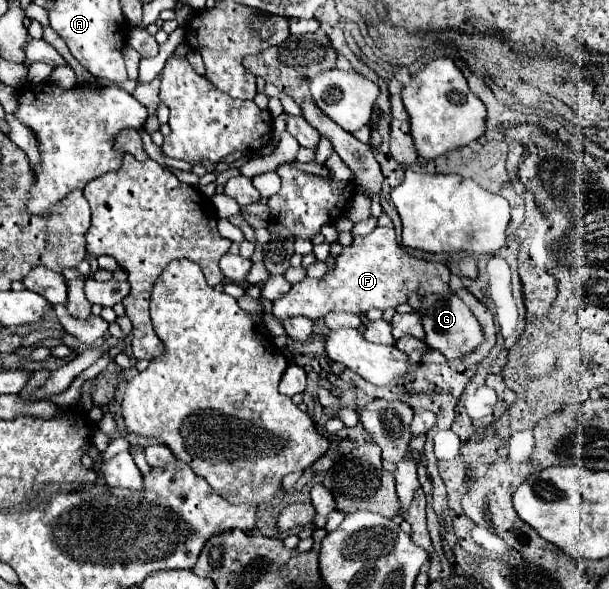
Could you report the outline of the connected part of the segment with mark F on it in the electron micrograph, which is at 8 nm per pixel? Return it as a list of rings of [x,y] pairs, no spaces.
[[[376,227],[364,237],[354,237],[350,247],[344,247],[336,257],[336,267],[320,279],[304,279],[292,285],[292,289],[272,303],[272,315],[282,321],[286,317],[308,317],[312,321],[324,319],[332,311],[366,313],[368,309],[386,311],[406,303],[412,293],[424,297],[432,293],[448,293],[450,269],[444,263],[424,261],[408,255],[404,247],[396,243],[392,227]]]

